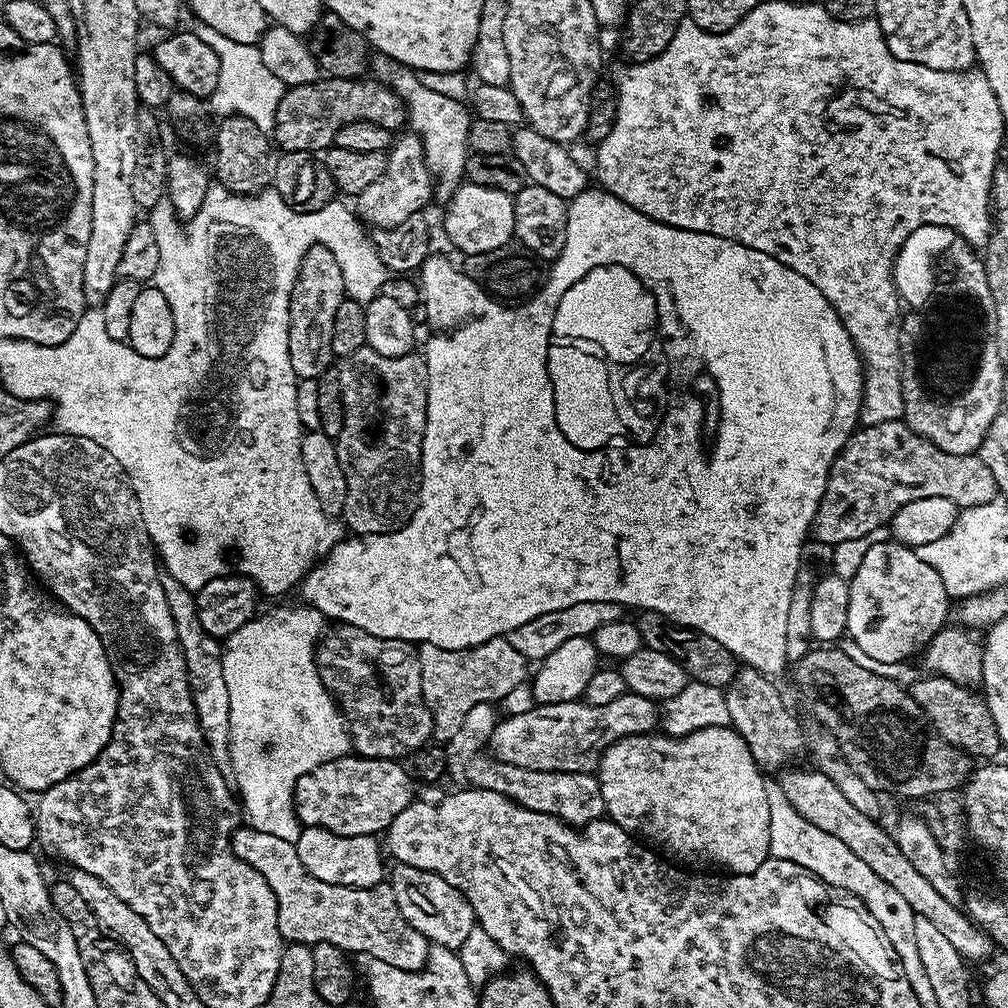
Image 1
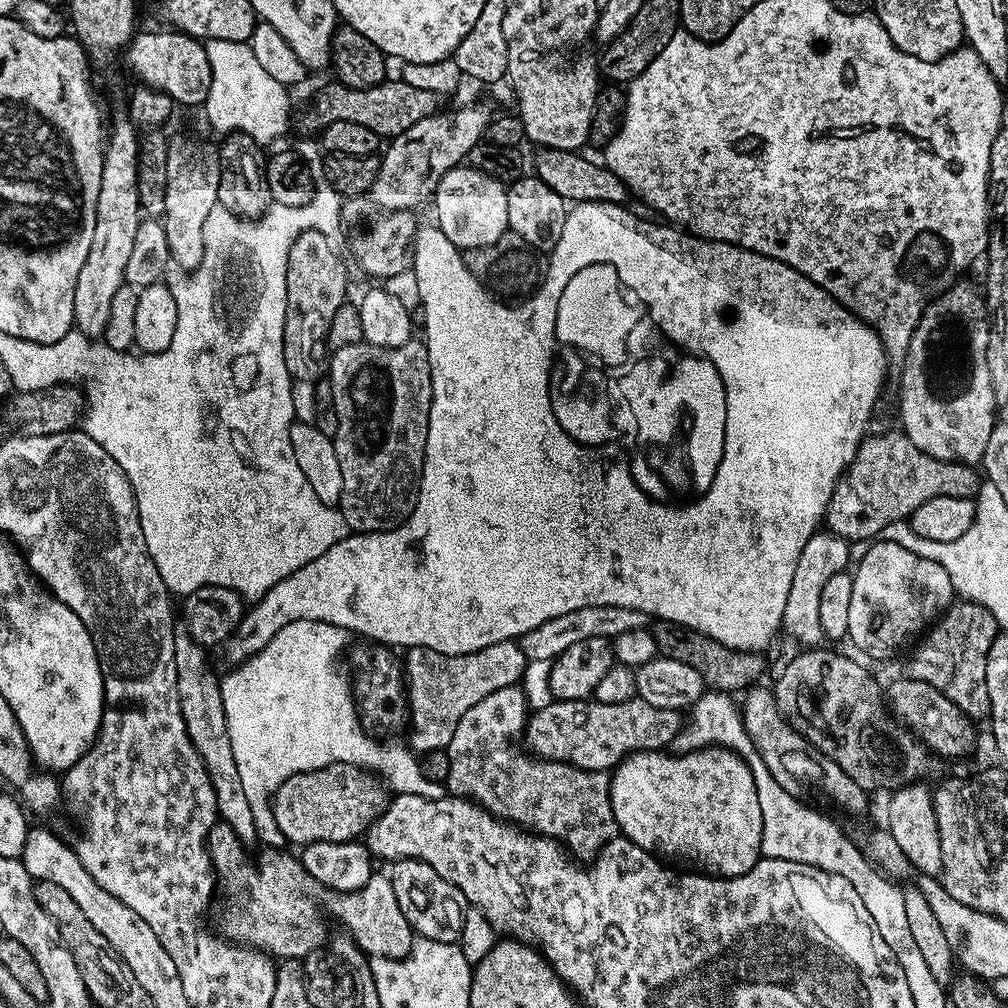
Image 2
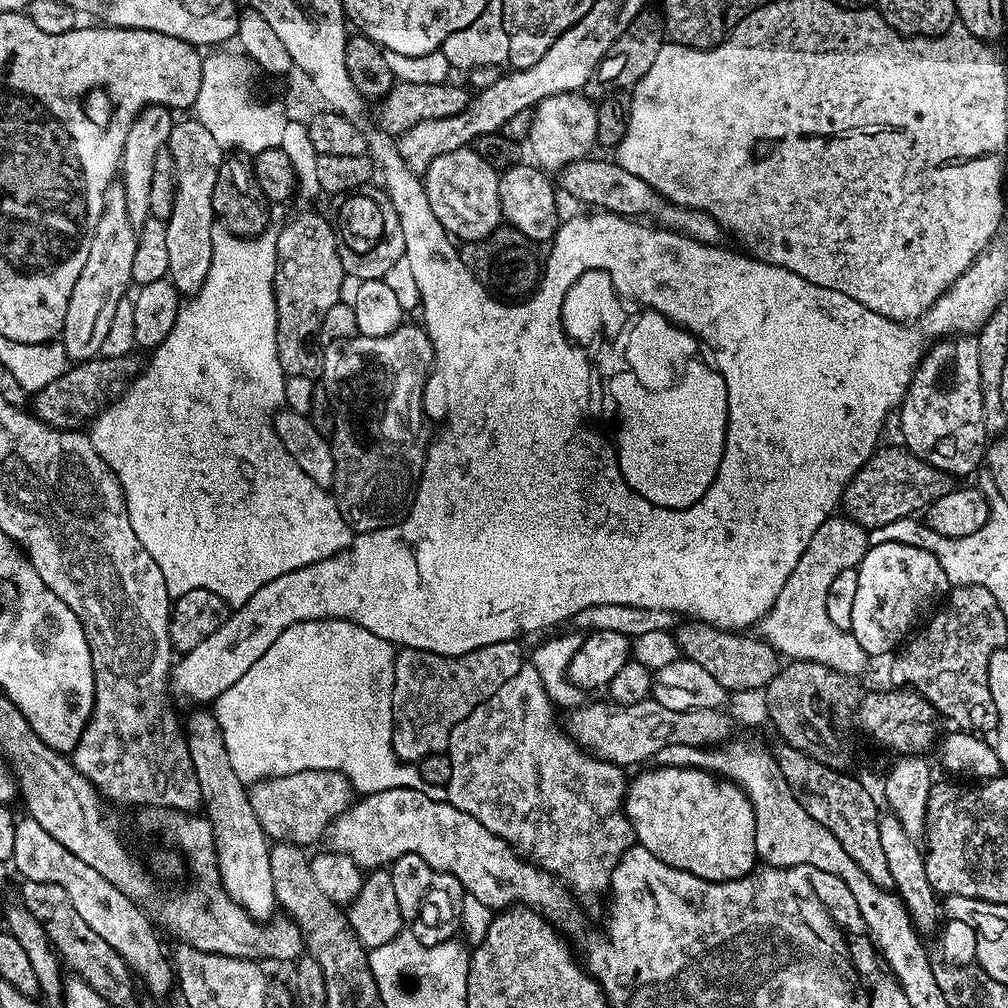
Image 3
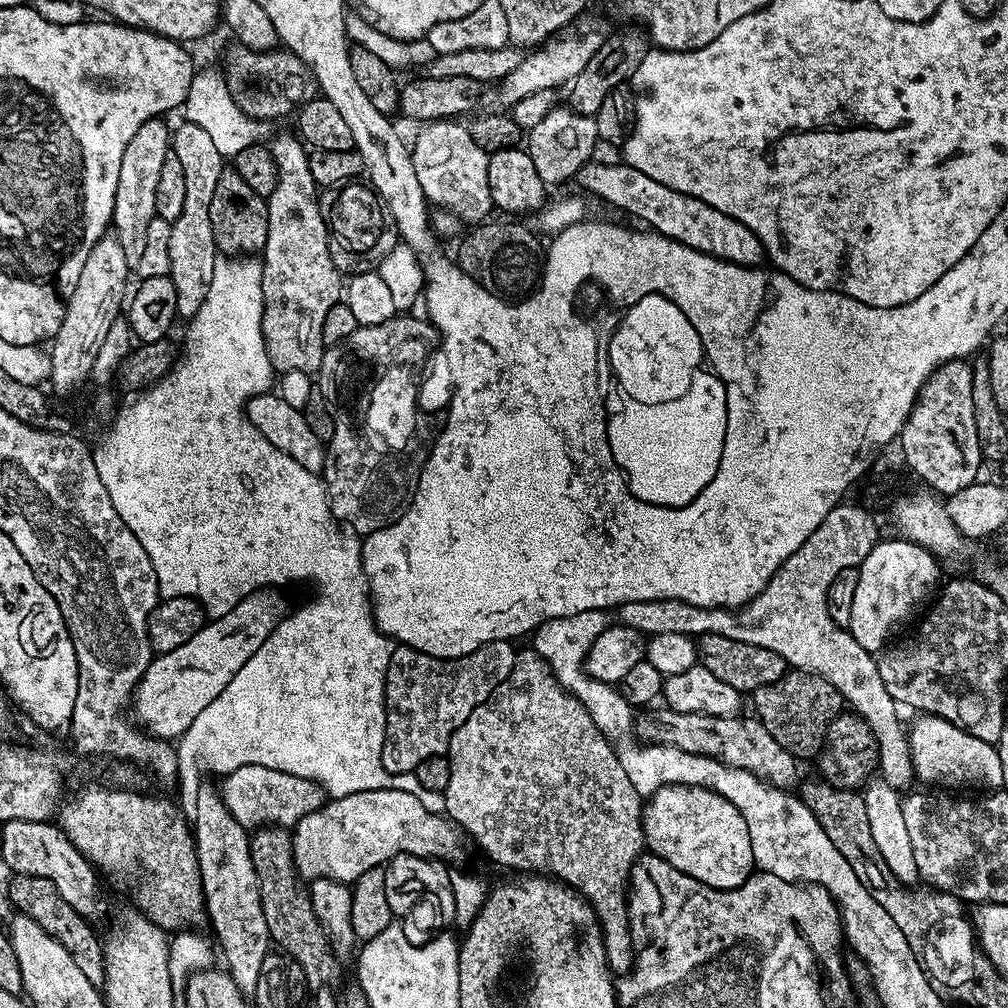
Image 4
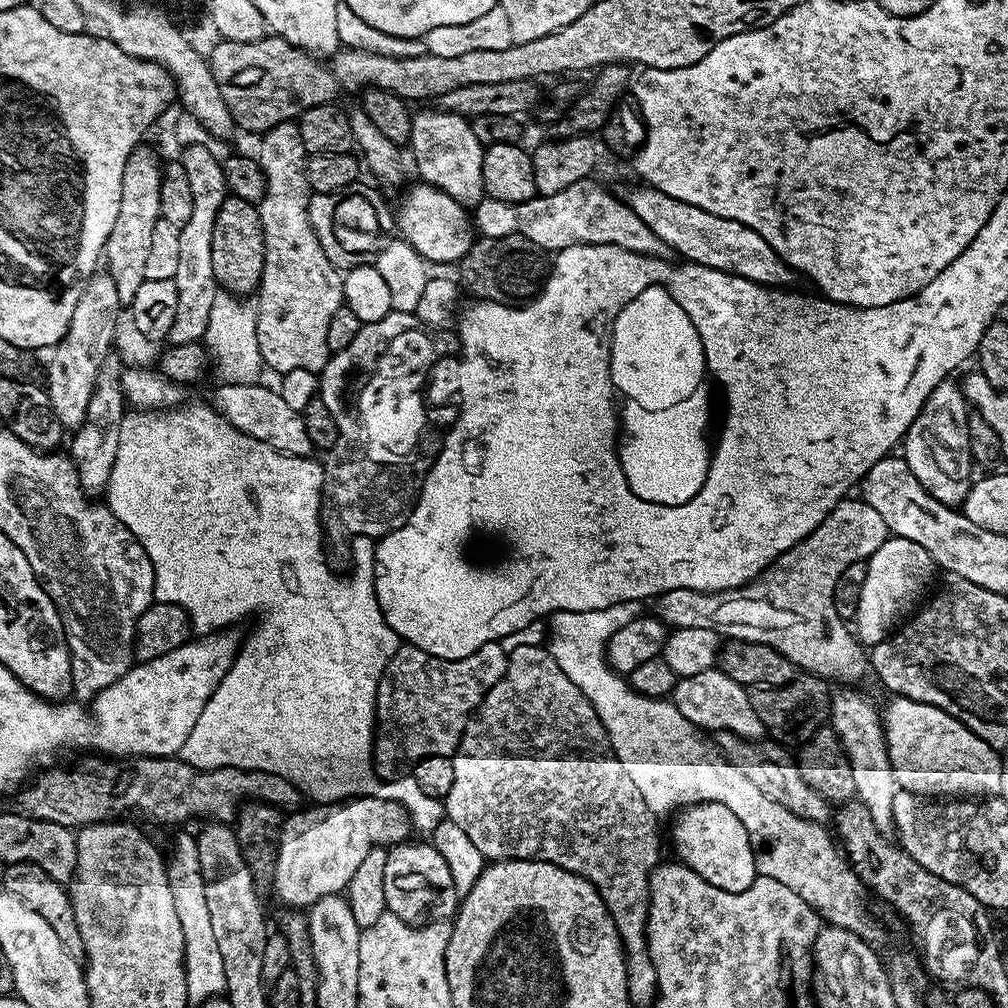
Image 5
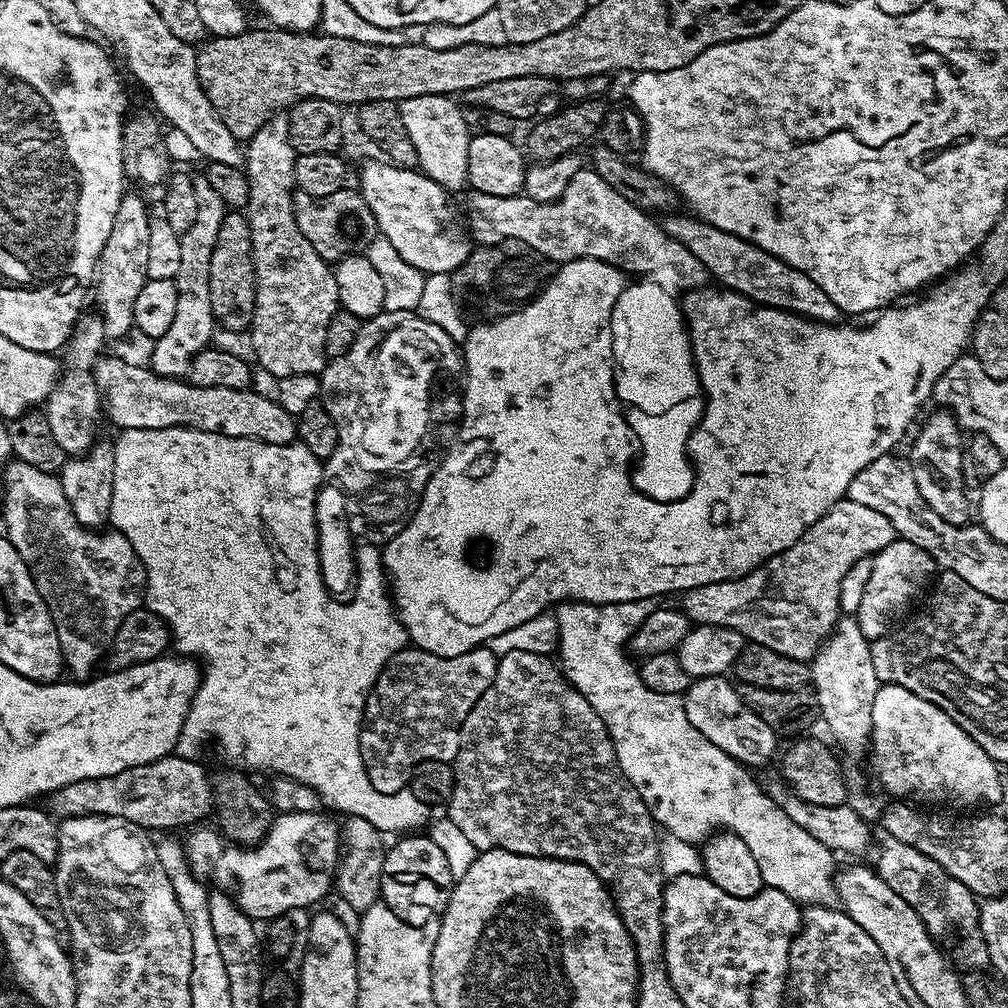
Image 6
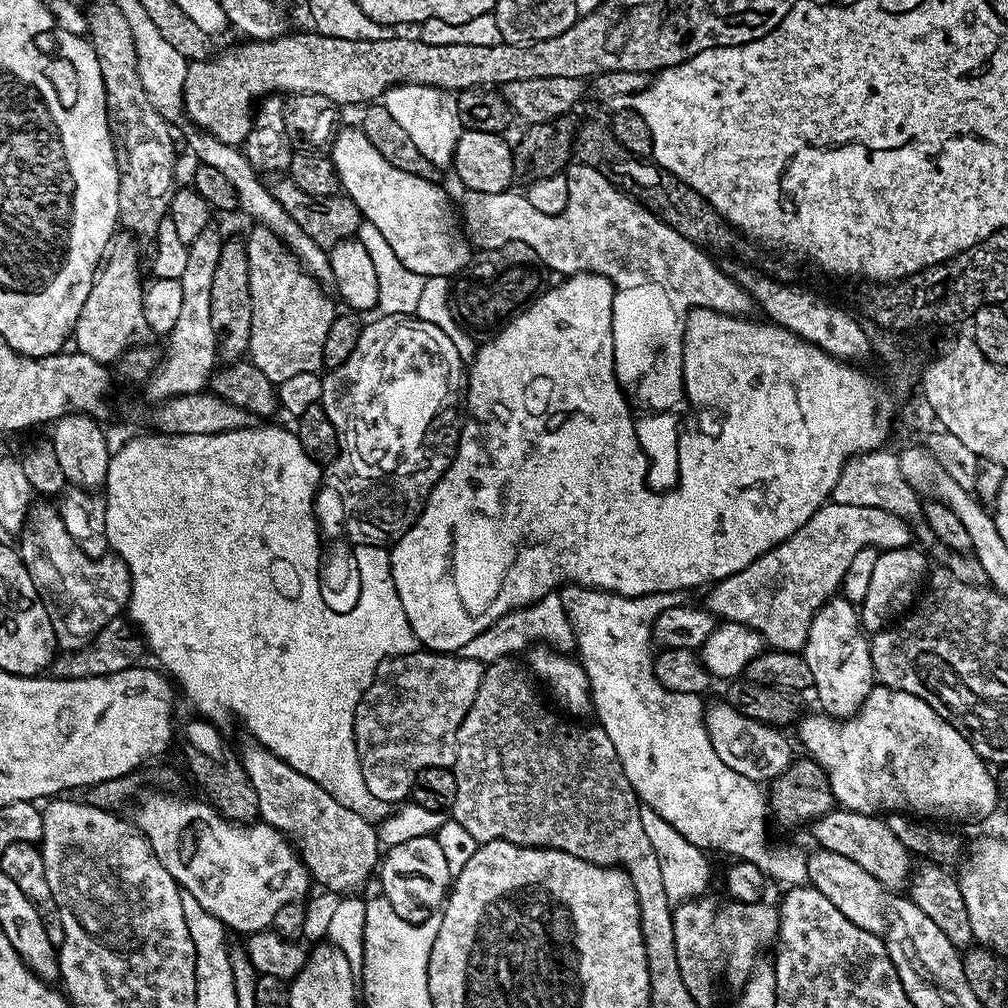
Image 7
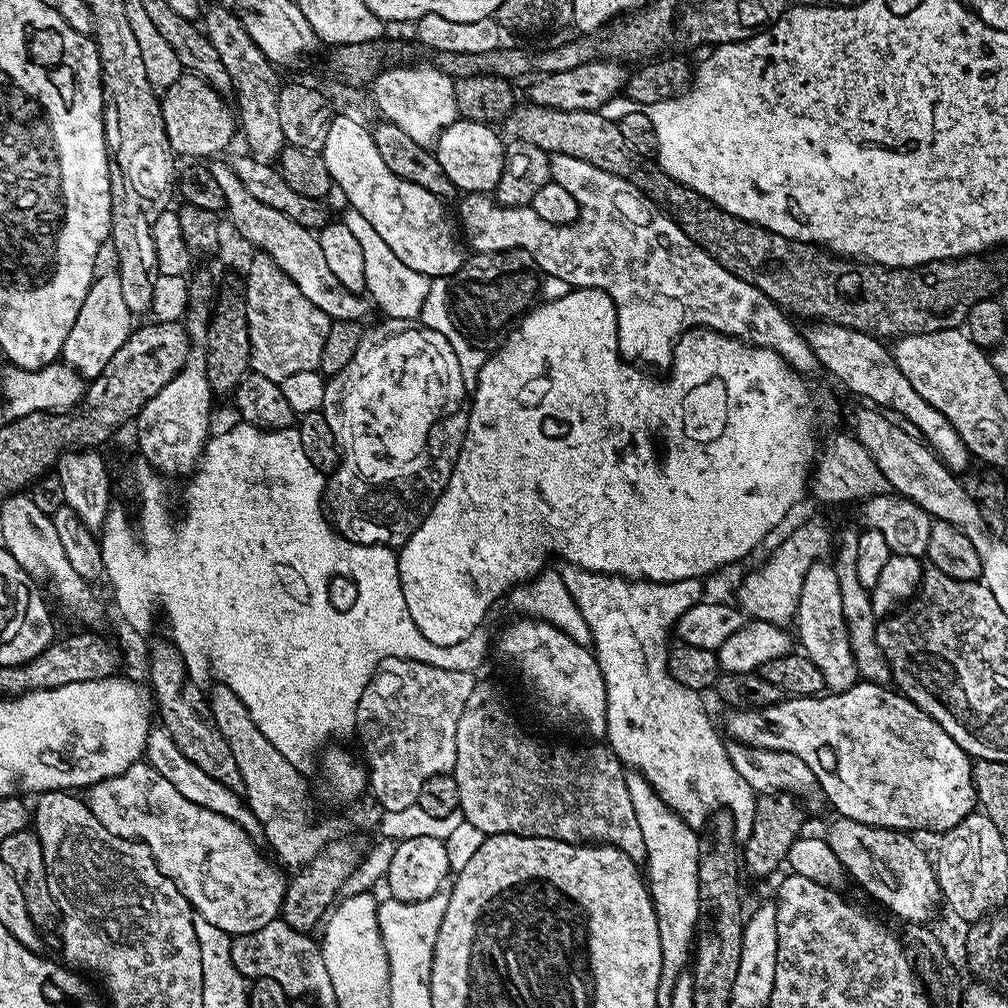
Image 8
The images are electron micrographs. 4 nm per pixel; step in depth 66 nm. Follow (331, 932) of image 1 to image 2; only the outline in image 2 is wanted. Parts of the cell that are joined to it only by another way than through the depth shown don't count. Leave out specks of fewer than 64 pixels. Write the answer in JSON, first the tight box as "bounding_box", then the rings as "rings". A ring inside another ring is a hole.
{"bounding_box":[206,822,412,962],"rings":[[[223,822],[212,827],[206,843],[215,871],[224,875],[224,888],[228,891],[223,939],[266,952],[280,962],[303,961],[311,951],[325,947],[324,912],[329,912],[369,958],[381,956],[401,960],[412,949],[412,927],[398,906],[398,894],[394,894],[394,886],[387,875],[373,874],[366,886],[353,892],[333,892],[319,884],[297,857],[295,860],[290,853],[279,852],[276,848],[261,854],[256,875],[240,868],[241,845],[235,832]]]}

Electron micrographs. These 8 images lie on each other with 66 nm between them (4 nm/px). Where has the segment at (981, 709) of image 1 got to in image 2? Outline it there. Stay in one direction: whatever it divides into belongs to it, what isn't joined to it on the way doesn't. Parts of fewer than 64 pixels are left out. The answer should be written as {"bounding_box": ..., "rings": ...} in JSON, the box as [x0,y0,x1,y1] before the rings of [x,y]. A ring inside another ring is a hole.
{"bounding_box":[886,676,976,758],"rings":[[[909,676],[894,681],[886,688],[886,700],[891,713],[909,729],[920,726],[919,739],[927,745],[930,752],[939,757],[960,758],[970,753],[976,744],[975,723],[959,710],[941,691],[928,682],[919,682]]]}

